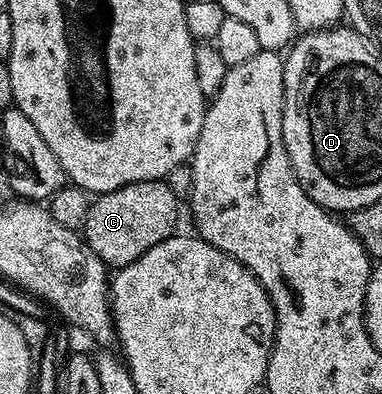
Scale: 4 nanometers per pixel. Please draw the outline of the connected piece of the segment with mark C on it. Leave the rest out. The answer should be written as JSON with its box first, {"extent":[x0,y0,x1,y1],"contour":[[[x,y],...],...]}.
{"extent":[83,180,177,271],"contour":[[[168,180],[140,181],[115,191],[98,193],[90,200],[87,219],[83,226],[85,244],[99,255],[110,270],[116,271],[135,263],[151,247],[174,236],[177,229],[177,198]]]}

